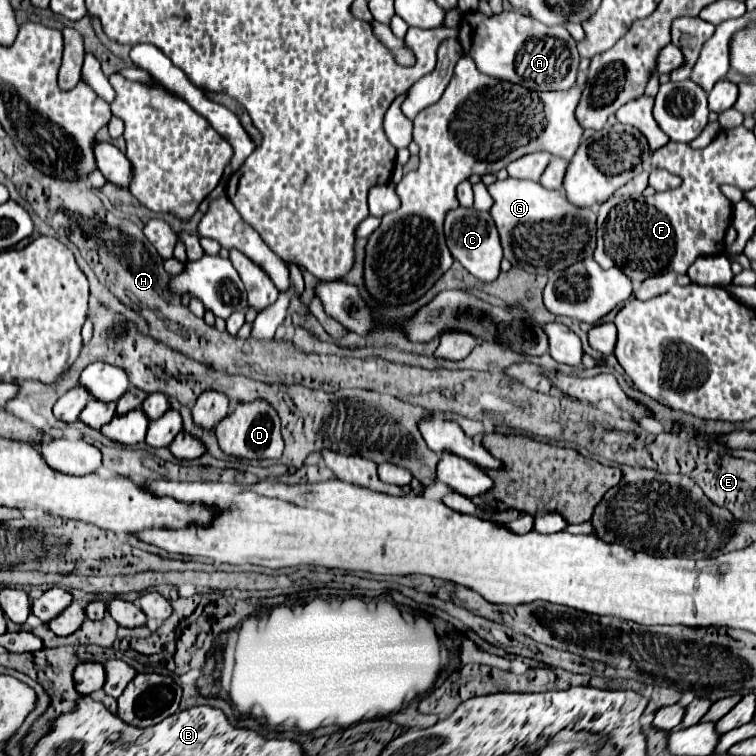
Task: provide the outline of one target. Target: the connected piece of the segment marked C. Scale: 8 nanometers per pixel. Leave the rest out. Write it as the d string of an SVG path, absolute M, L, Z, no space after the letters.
M458 207L446 215L444 231L446 231L446 243L448 243L452 257L456 261L460 261L466 271L470 271L480 281L494 281L500 275L500 263L502 263L504 255L502 255L498 229L496 229L490 213Z

